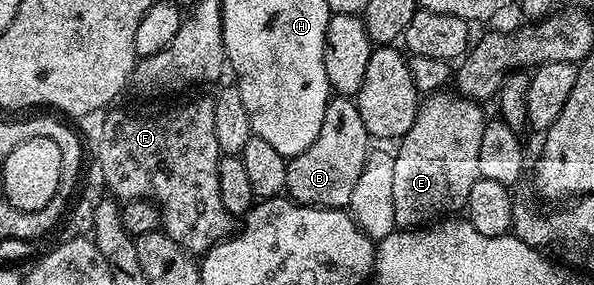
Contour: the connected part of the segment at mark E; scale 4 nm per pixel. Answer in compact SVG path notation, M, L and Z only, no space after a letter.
M440 91L422 98L413 127L398 142L399 150L393 156L393 215L395 223L401 229L419 229L428 223L450 218L464 208L469 199L469 191L479 178L479 160L481 159L481 135L485 135L488 114L483 114L484 106L468 97L462 97L457 91Z

